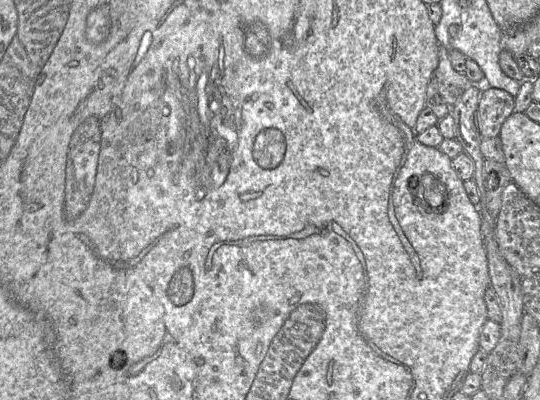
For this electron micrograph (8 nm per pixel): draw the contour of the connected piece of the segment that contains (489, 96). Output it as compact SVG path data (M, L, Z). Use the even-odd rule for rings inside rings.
M482 85L477 109L477 126L482 138L499 136L502 124L514 109L515 98L511 94Z

